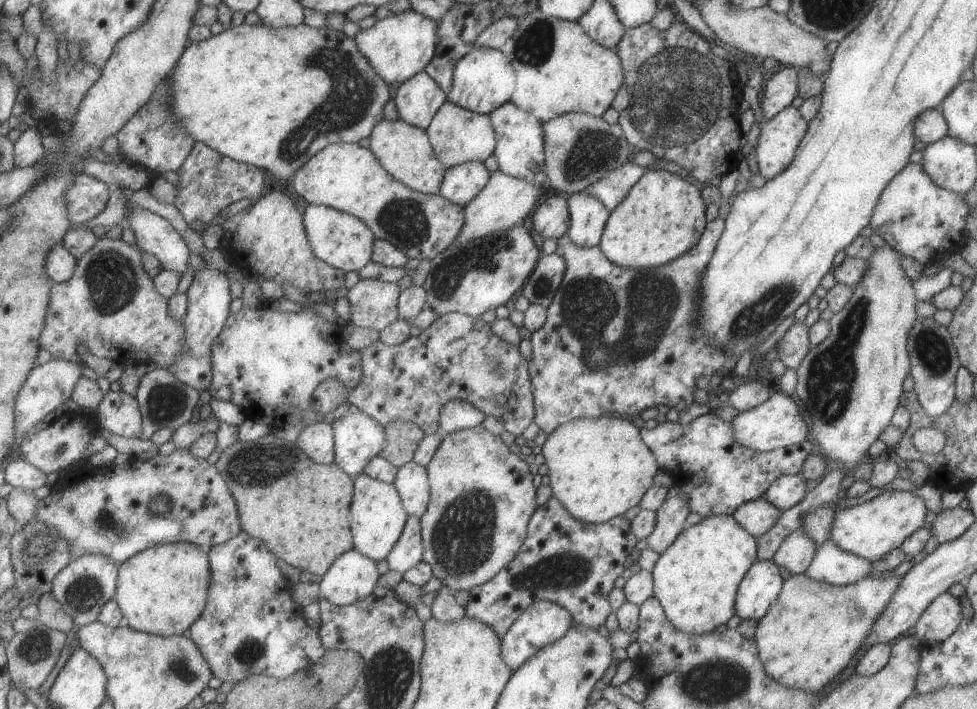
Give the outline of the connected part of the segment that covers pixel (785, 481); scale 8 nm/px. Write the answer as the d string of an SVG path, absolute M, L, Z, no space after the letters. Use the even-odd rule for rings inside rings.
M800 473L781 475L767 487L764 498L782 511L801 502L810 485Z

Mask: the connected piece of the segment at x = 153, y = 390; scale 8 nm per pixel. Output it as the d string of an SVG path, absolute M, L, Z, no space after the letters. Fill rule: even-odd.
M155 369L147 373L139 387L137 400L143 415L143 439L150 439L160 428L170 428L176 431L181 426L196 419L200 406L199 390L185 384L171 369Z

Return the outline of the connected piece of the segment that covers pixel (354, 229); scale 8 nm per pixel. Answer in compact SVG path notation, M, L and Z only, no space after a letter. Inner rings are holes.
M307 205L304 221L314 253L336 269L359 272L373 261L376 234L358 216L343 212L327 205Z

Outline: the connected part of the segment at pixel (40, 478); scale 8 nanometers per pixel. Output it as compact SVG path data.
M23 457L14 461L10 460L4 471L6 472L6 482L22 489L37 490L37 488L45 486L49 480L46 472Z

